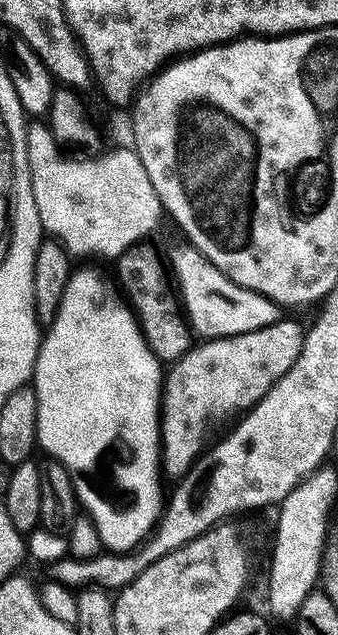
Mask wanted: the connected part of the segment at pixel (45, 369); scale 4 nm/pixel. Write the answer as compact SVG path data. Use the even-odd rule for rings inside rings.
M75 270L71 274L63 303L38 351L32 386L38 398L39 448L46 450L53 462L70 470L71 475L83 475L90 482L90 487L77 488L81 510L95 523L107 552L125 553L150 539L164 516L158 477L162 461L164 364L150 352L137 315L115 291L98 271Z

